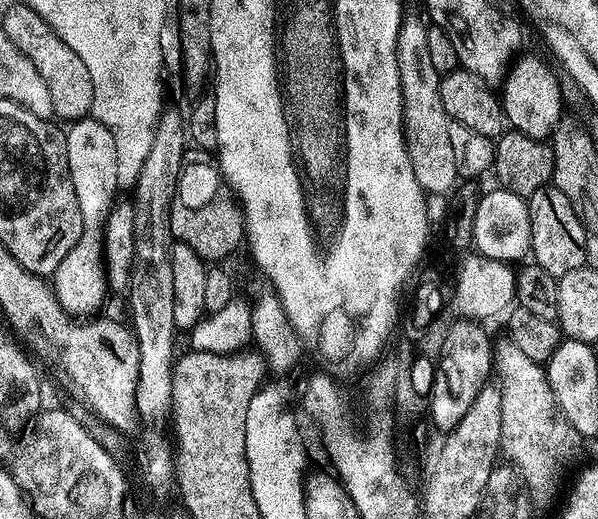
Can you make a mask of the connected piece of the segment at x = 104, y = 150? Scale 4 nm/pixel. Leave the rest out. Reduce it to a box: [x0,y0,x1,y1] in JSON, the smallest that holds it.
[50,116,121,316]

